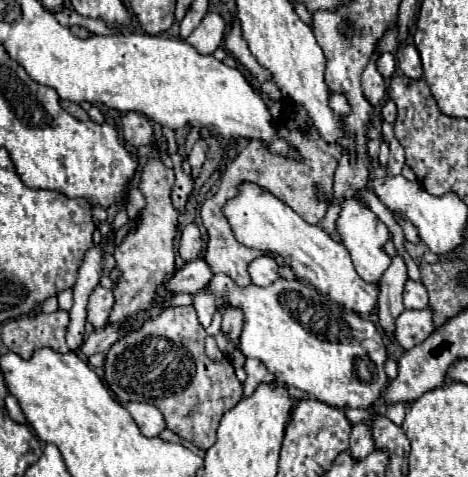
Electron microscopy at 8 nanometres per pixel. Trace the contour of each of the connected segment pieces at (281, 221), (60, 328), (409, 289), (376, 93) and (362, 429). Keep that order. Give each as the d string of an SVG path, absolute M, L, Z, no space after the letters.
M241 182L237 186L237 196L229 198L221 212L227 218L237 242L269 256L281 256L297 280L307 280L321 294L329 296L329 300L349 308L351 312L357 312L359 316L369 316L377 308L379 284L367 284L361 280L345 246L333 240L319 224L305 222L295 210L291 210L269 190L253 182Z
M57 310L53 314L31 312L29 316L19 316L9 320L1 330L3 344L15 354L29 358L37 348L49 346L57 352L67 352L65 330L69 324L69 314Z
M407 280L405 290L403 290L403 302L405 302L405 308L409 310L425 308L427 306L427 288L423 286L423 282Z
M371 60L369 66L363 70L361 88L363 88L363 96L365 96L373 106L379 106L379 102L381 102L383 96L385 96L387 84L385 84L385 78L379 74L379 70L377 70L377 66L375 66L375 60Z
M369 422L355 424L349 442L351 442L349 454L353 456L353 460L363 460L365 456L369 456L375 450L375 444L373 444L373 438L371 438L371 430L369 430Z

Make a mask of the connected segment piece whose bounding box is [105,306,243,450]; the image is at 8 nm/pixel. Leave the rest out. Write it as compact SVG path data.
M175 306L163 310L155 318L147 318L139 330L123 334L105 356L105 380L121 404L147 402L161 410L167 420L167 428L189 440L197 448L209 450L215 444L217 424L221 416L243 398L243 384L237 380L229 360L215 362L205 356L205 328L197 322L193 306Z

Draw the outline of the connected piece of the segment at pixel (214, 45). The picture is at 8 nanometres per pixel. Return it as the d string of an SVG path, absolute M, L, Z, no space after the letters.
M207 12L201 24L191 32L187 42L199 52L199 54L213 54L221 44L225 36L225 20L217 12Z

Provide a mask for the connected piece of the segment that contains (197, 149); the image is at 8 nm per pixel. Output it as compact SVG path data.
M199 138L199 140L195 142L195 146L191 148L191 152L189 152L189 158L187 158L189 164L191 164L193 178L199 176L199 170L201 170L201 166L203 166L205 158L207 158L207 142L205 142L203 138Z

